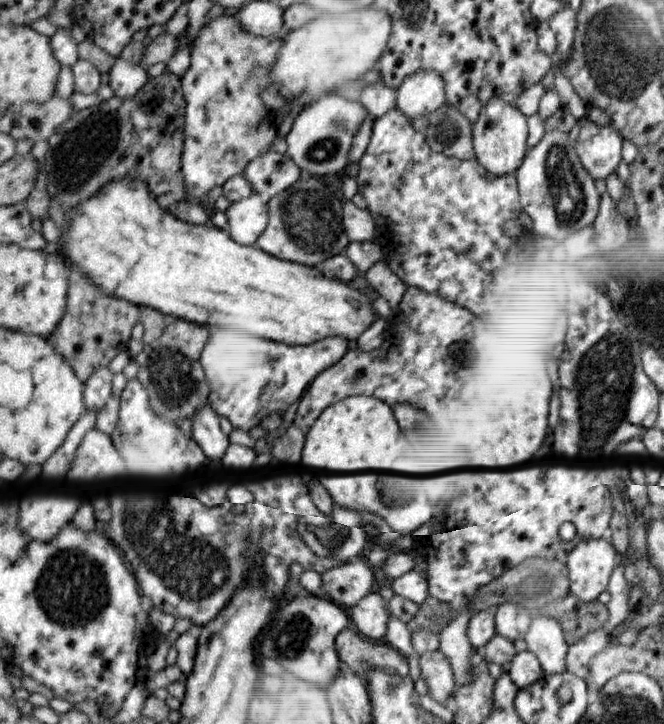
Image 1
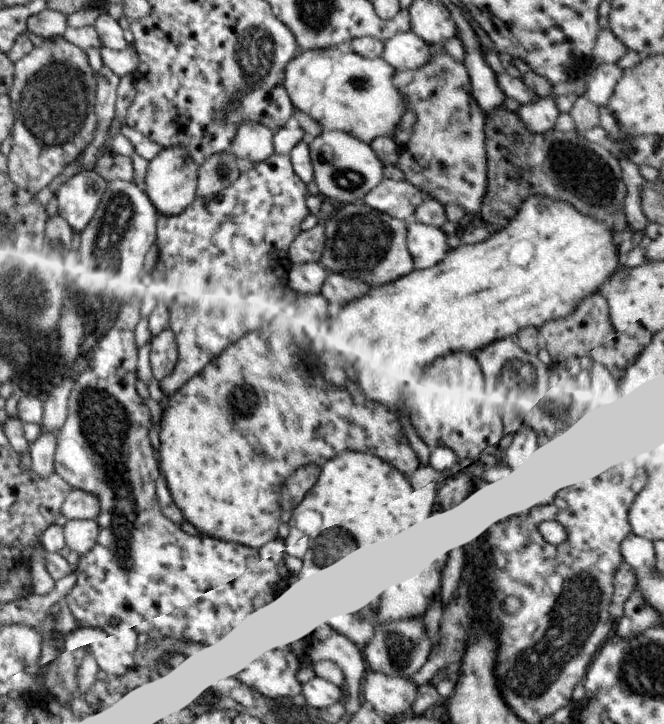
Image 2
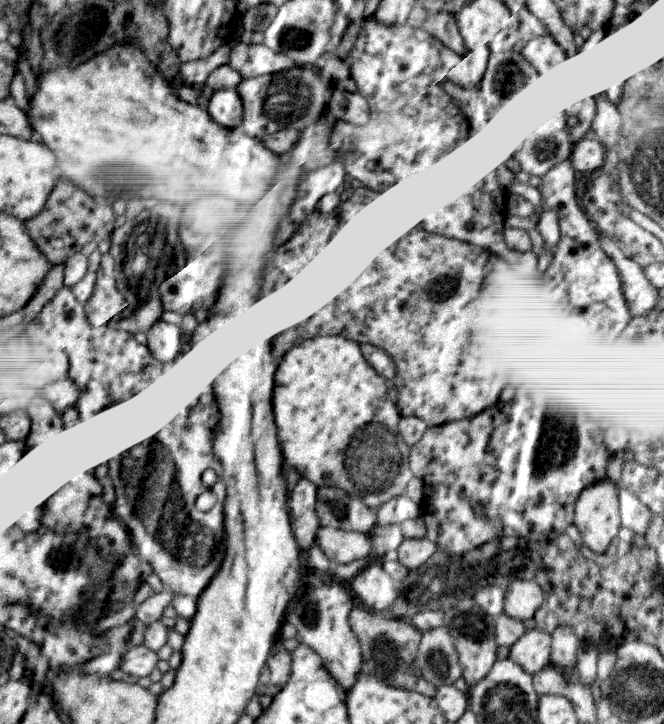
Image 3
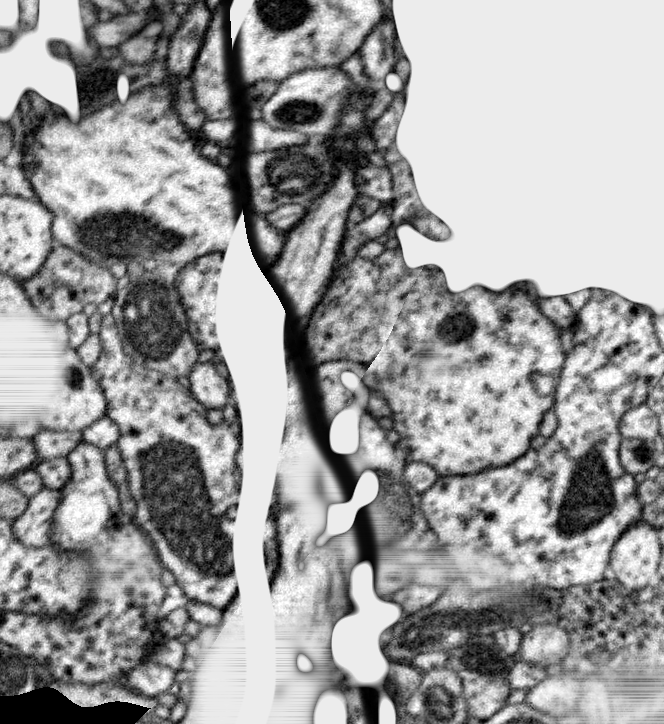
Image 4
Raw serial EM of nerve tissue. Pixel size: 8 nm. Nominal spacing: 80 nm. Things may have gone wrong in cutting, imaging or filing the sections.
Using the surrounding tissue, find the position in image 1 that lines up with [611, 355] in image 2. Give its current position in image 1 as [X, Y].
[85, 363]

